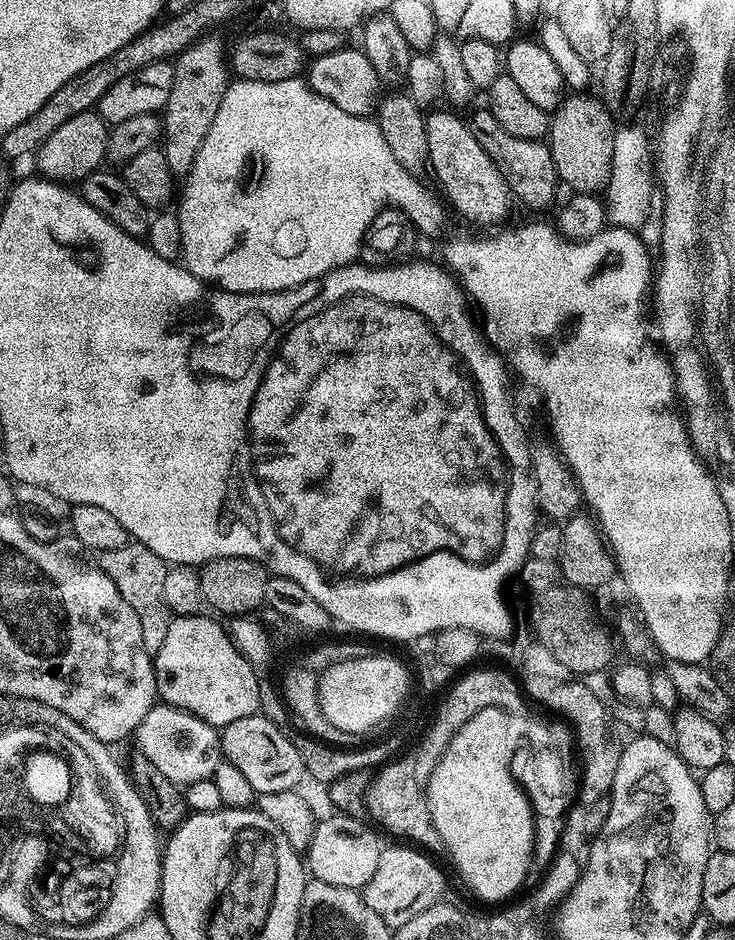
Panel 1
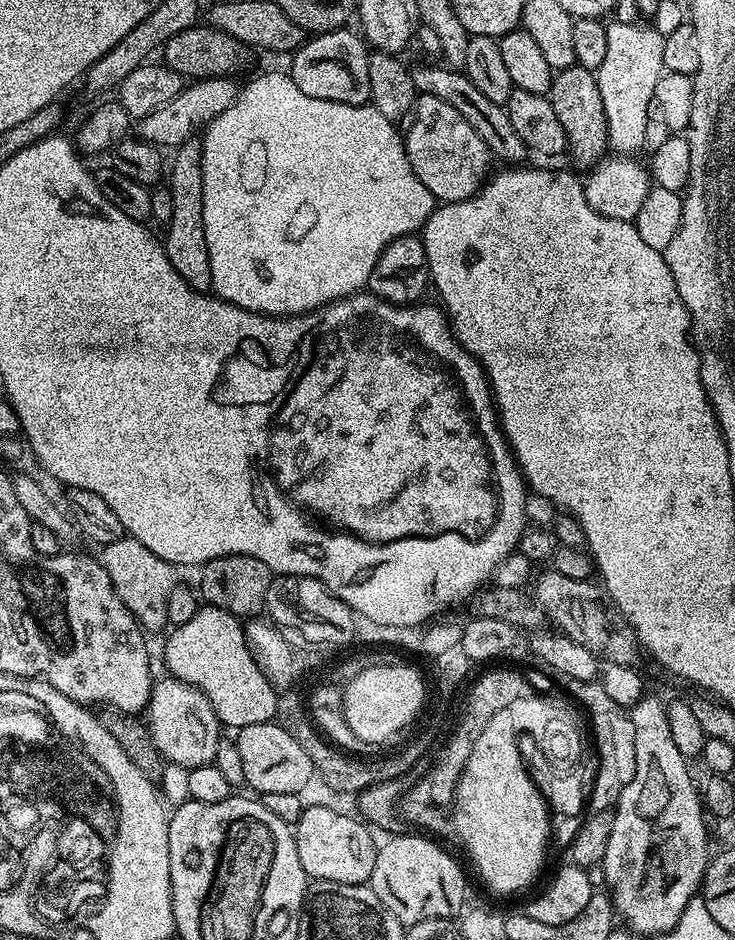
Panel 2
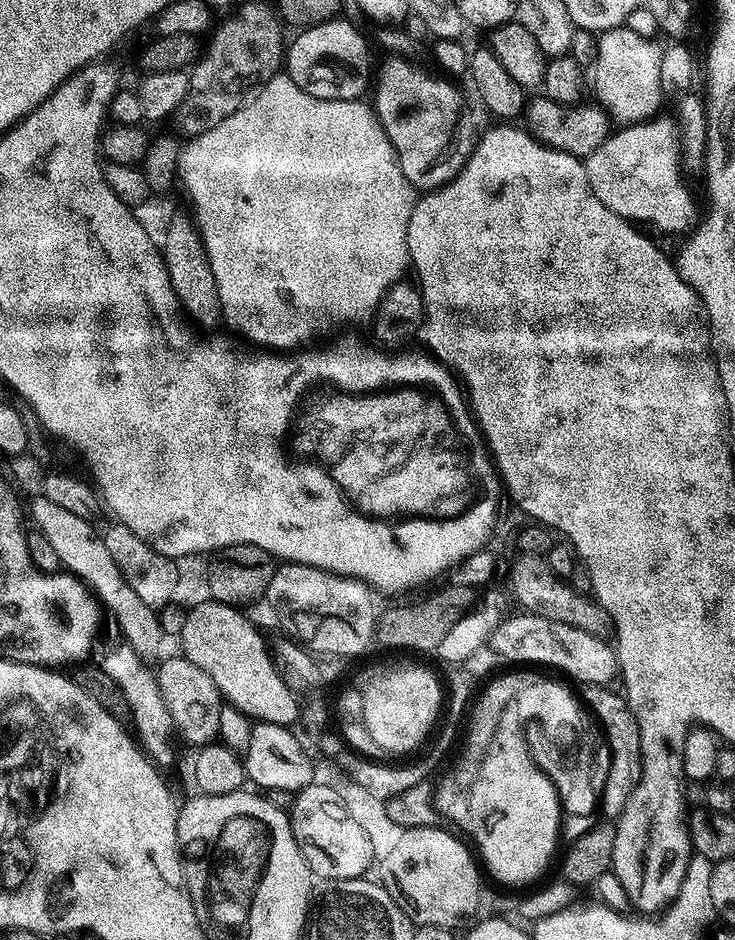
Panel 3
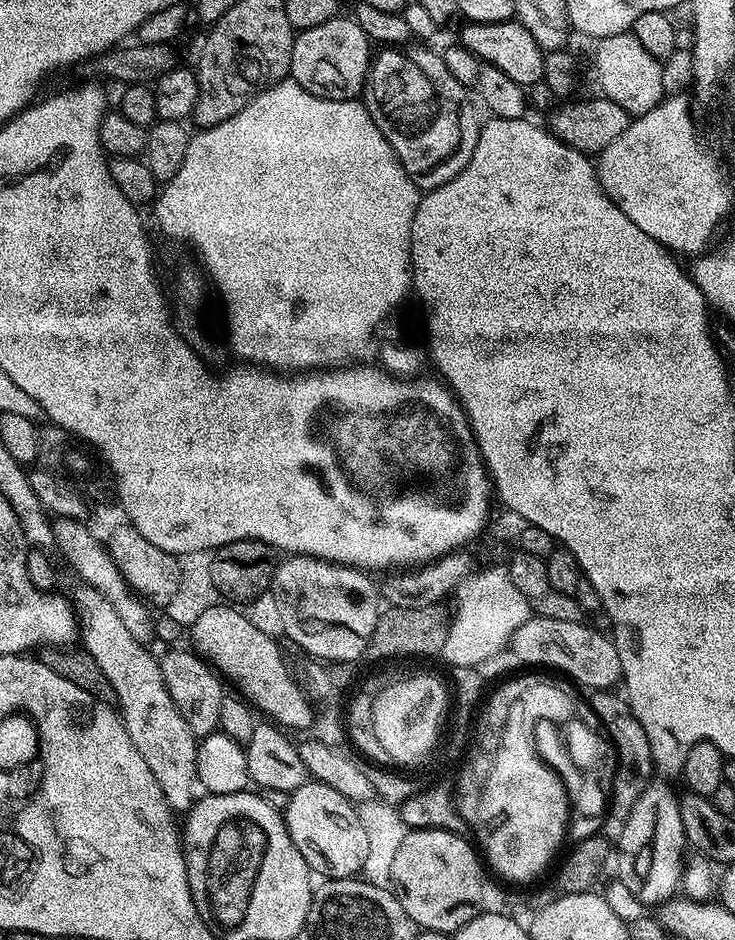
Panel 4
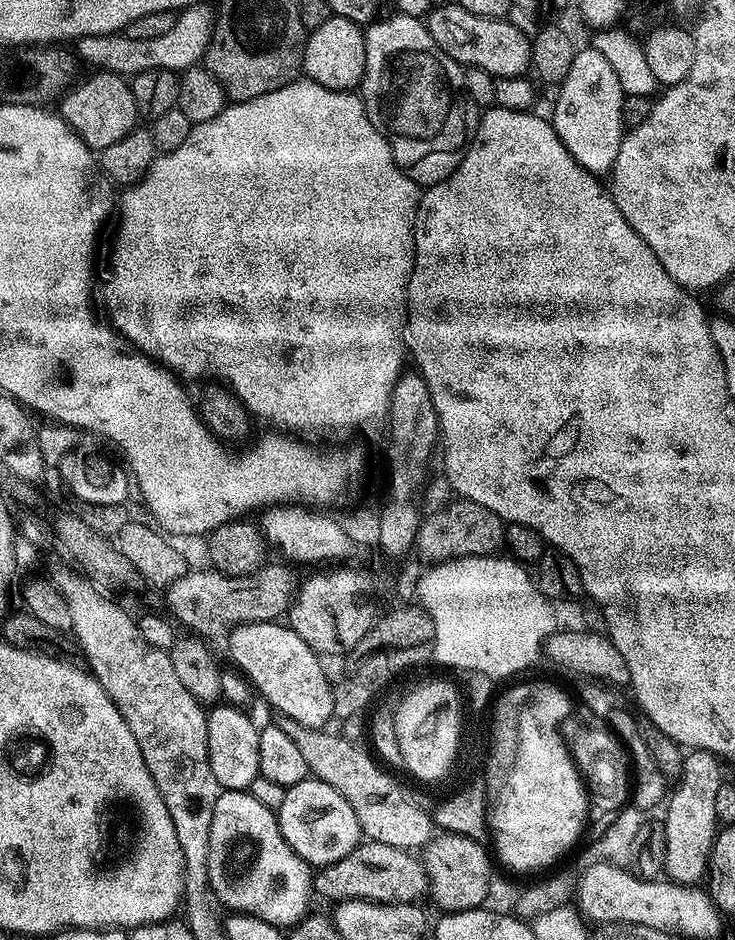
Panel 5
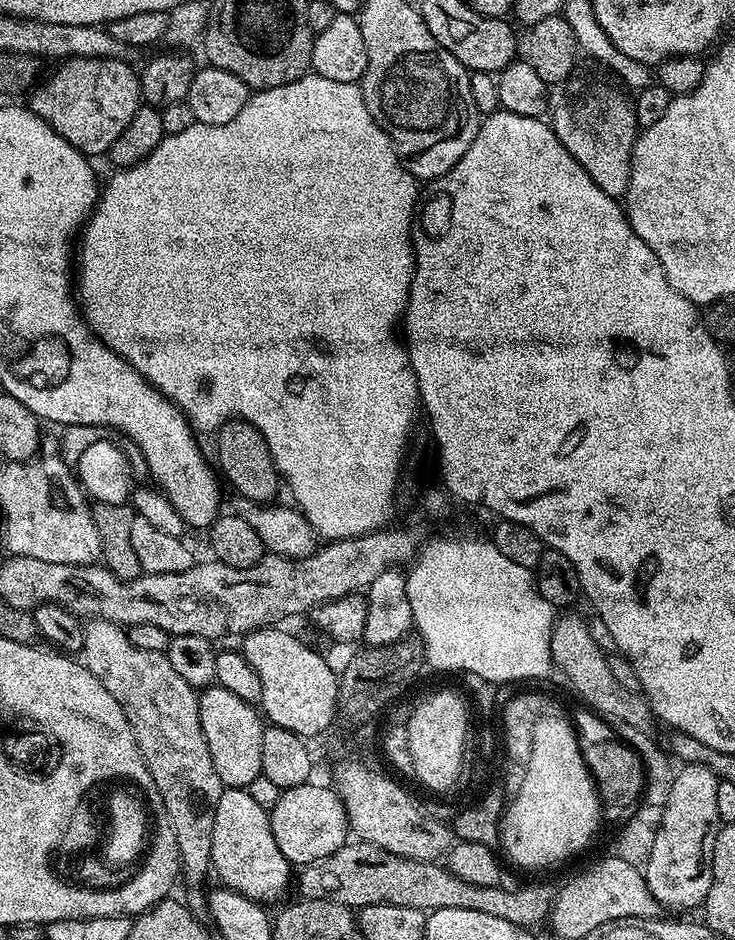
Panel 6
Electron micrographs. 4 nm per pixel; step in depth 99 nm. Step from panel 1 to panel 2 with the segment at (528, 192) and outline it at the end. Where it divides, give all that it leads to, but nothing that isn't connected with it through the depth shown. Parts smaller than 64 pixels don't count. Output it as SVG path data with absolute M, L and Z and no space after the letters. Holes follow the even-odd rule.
M426 62L430 64L420 64L411 69L413 84L417 93L421 96L433 96L434 98L442 98L442 102L454 106L454 110L458 110L458 114L462 114L462 118L466 118L466 122L470 122L470 126L474 126L474 134L478 134L478 138L482 138L482 142L488 148L489 153L493 157L496 156L508 166L516 166L521 163L523 156L529 155L528 147L522 142L522 138L518 138L518 130L514 130L514 126L510 126L510 118L508 117L508 109L498 102L490 102L490 98L484 97L478 90L478 86L474 86L474 82L470 82L470 78L464 75L463 71L447 66L441 66L436 62Z

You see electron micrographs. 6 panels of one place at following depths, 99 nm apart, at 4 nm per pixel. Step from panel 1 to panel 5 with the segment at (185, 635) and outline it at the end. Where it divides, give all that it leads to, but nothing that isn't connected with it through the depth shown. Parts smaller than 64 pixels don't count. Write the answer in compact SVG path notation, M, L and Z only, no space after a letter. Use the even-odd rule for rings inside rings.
M271 622L271 623L253 623L240 624L228 632L226 636L228 641L228 652L232 655L232 660L237 664L235 667L246 677L248 684L258 693L268 699L268 704L272 710L286 714L290 718L294 718L294 722L298 722L307 728L323 729L327 720L333 719L332 712L332 687L330 679L324 673L321 657L310 646L306 646L306 642L302 642L302 638L298 638L298 634L287 623Z

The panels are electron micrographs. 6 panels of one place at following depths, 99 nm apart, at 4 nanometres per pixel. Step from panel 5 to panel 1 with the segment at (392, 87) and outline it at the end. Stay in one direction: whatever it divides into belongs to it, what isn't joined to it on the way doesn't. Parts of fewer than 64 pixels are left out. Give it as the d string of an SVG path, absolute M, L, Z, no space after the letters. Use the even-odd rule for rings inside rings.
M431 112L427 113L425 122L427 167L436 175L443 199L449 205L452 203L468 220L502 219L508 207L514 204L514 197L498 166L494 166L490 154L478 146L478 138L470 134L461 117L459 120L452 112Z

